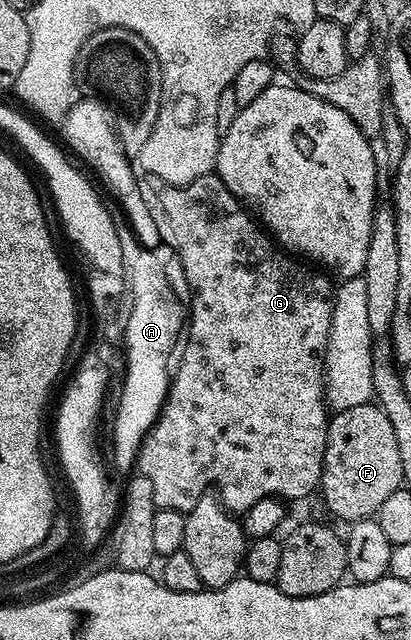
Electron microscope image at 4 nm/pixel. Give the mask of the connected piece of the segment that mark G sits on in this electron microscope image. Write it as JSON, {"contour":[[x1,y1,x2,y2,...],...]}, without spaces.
{"contour":[[216,172,195,179,190,185,172,185,159,179,159,175,146,173,138,176,138,185,140,194,147,203,147,210,151,211,151,216,159,227,161,245,173,249,176,264,181,264,181,269,185,272,185,281,197,296,197,306,194,309,190,308,187,313,187,336,180,350,181,362,178,365,176,362,172,370,165,404,161,407,157,422,150,427,145,440,141,442,141,450,137,452,135,465,140,476,151,479,158,509,174,509,184,514,210,492,209,485,217,485,216,492,221,504,234,515,243,515,248,509,255,507,259,499,286,495,285,493,291,492,292,489,297,495,305,495,305,481,313,481,313,465,297,465,297,329,325,329,328,333,331,331,334,282,324,272,294,259,288,252,278,248,272,236,254,220,250,210,238,201,237,196,225,186,223,179,217,176]]}

